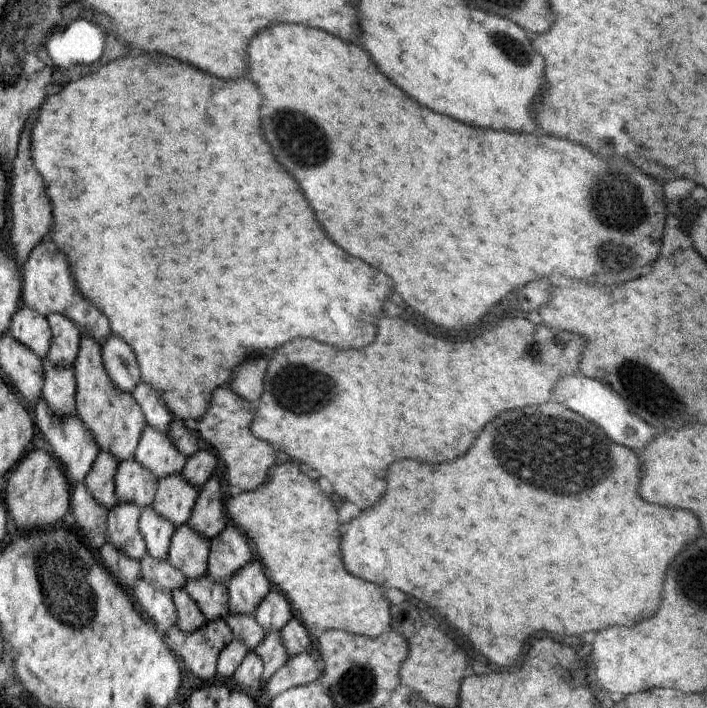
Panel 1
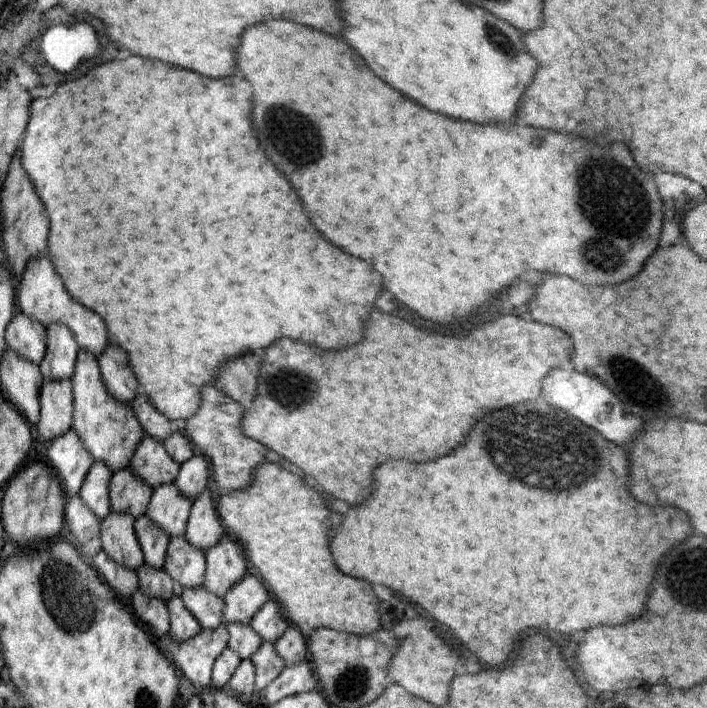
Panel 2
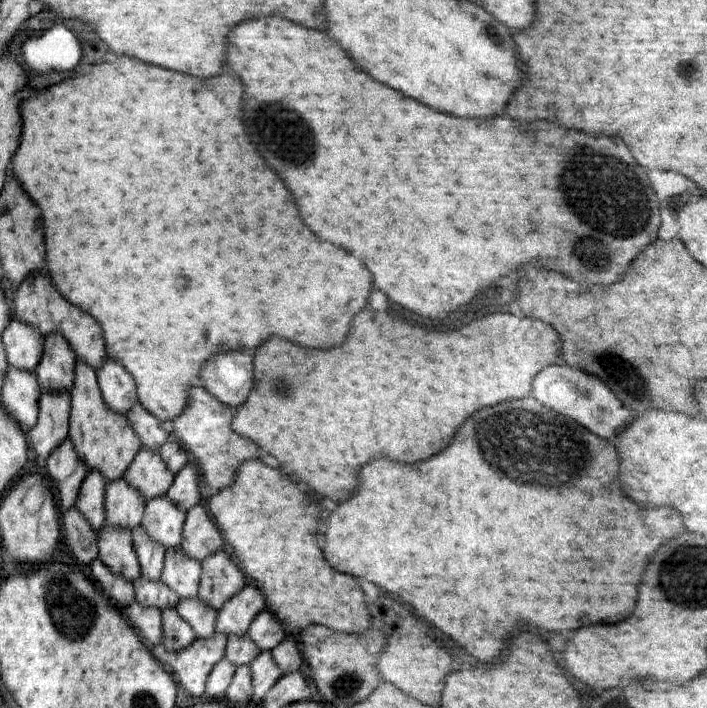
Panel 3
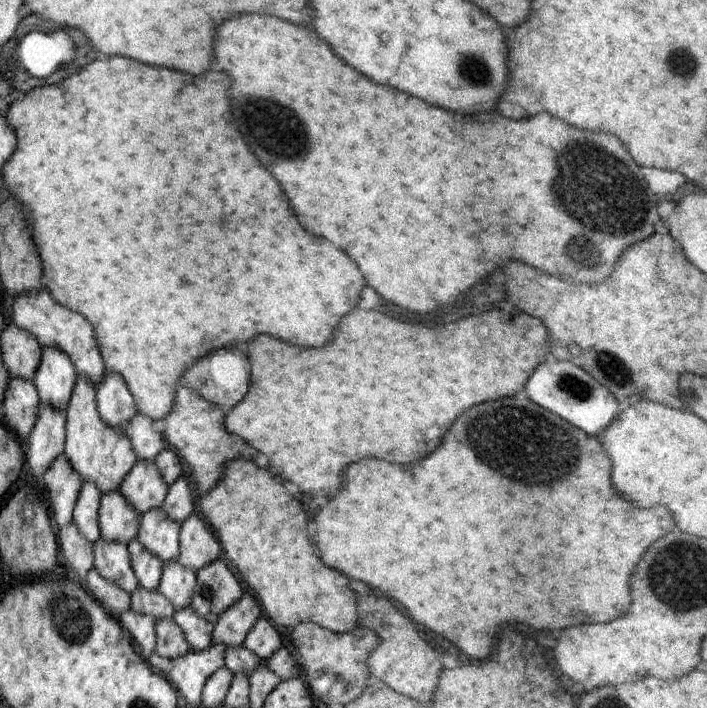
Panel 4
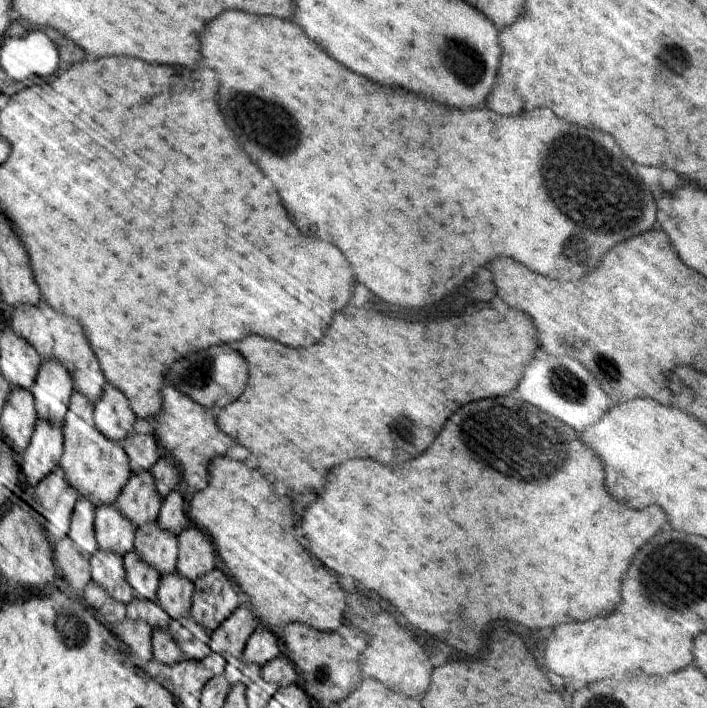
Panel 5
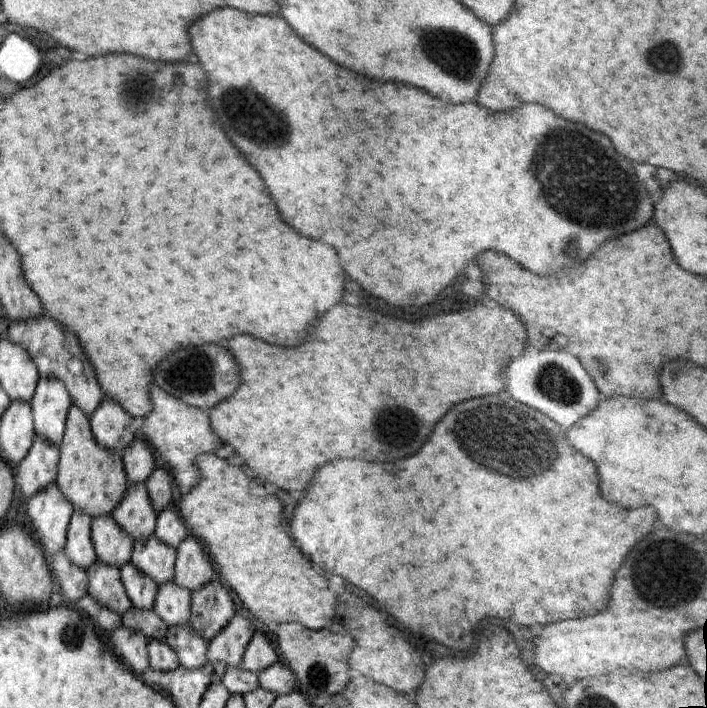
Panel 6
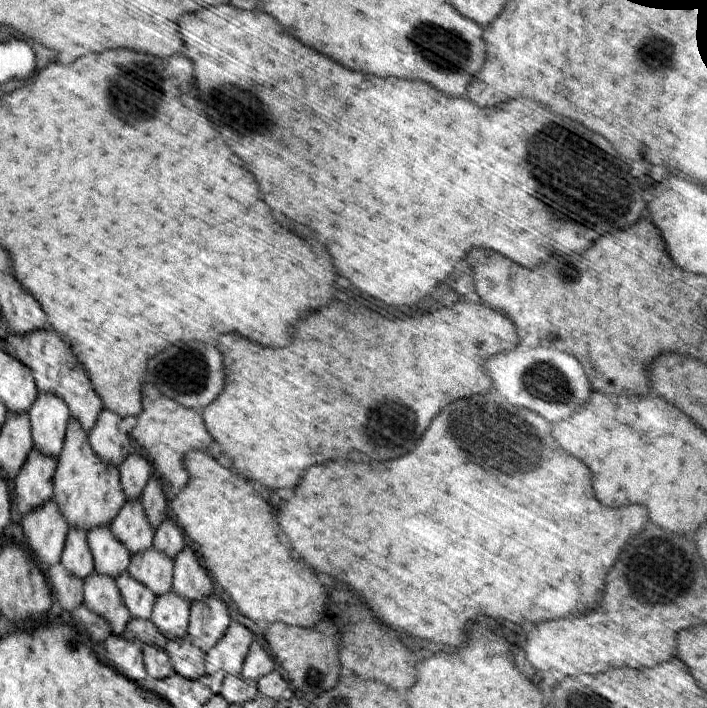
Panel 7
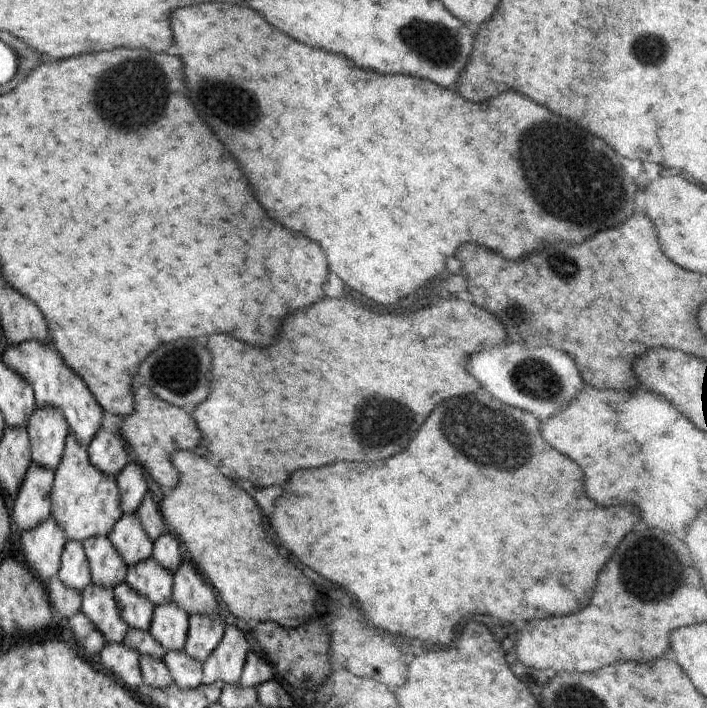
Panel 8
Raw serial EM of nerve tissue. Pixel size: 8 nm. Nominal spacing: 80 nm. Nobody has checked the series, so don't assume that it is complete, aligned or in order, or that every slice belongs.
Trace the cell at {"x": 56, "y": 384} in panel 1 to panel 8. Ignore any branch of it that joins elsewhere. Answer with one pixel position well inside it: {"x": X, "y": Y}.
{"x": 33, "y": 504}

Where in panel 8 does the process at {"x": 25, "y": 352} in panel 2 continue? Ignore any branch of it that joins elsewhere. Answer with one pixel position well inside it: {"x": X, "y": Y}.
{"x": 15, "y": 396}

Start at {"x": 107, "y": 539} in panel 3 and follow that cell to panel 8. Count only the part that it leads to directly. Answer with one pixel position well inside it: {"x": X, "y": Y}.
{"x": 99, "y": 604}

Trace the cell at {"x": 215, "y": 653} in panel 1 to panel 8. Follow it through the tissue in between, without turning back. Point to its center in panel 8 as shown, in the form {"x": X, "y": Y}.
{"x": 186, "y": 706}

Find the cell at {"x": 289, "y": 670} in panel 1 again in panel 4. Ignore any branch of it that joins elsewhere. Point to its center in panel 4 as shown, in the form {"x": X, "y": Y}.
{"x": 290, "y": 696}

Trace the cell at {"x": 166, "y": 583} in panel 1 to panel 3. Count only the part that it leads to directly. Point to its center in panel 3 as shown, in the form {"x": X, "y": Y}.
{"x": 151, "y": 593}

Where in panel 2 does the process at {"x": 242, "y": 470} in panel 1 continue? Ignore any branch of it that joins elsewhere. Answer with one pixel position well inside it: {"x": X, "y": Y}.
{"x": 216, "y": 431}

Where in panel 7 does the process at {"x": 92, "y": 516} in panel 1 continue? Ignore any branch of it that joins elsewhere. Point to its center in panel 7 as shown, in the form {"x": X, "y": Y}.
{"x": 69, "y": 589}

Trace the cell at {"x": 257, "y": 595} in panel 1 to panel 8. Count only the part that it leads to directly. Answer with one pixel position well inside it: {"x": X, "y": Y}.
{"x": 226, "y": 663}

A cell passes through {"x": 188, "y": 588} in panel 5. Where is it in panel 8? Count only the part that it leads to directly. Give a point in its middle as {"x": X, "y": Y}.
{"x": 170, "y": 624}

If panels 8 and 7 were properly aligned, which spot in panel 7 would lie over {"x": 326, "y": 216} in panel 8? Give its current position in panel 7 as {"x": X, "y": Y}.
{"x": 326, "y": 216}

